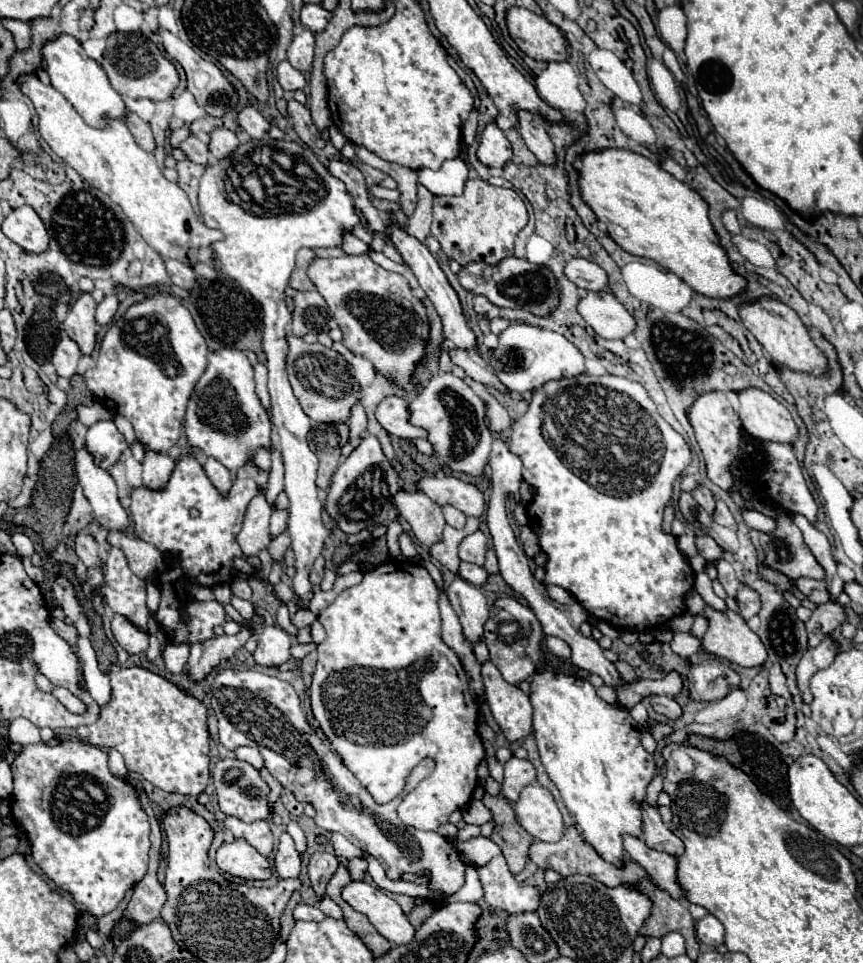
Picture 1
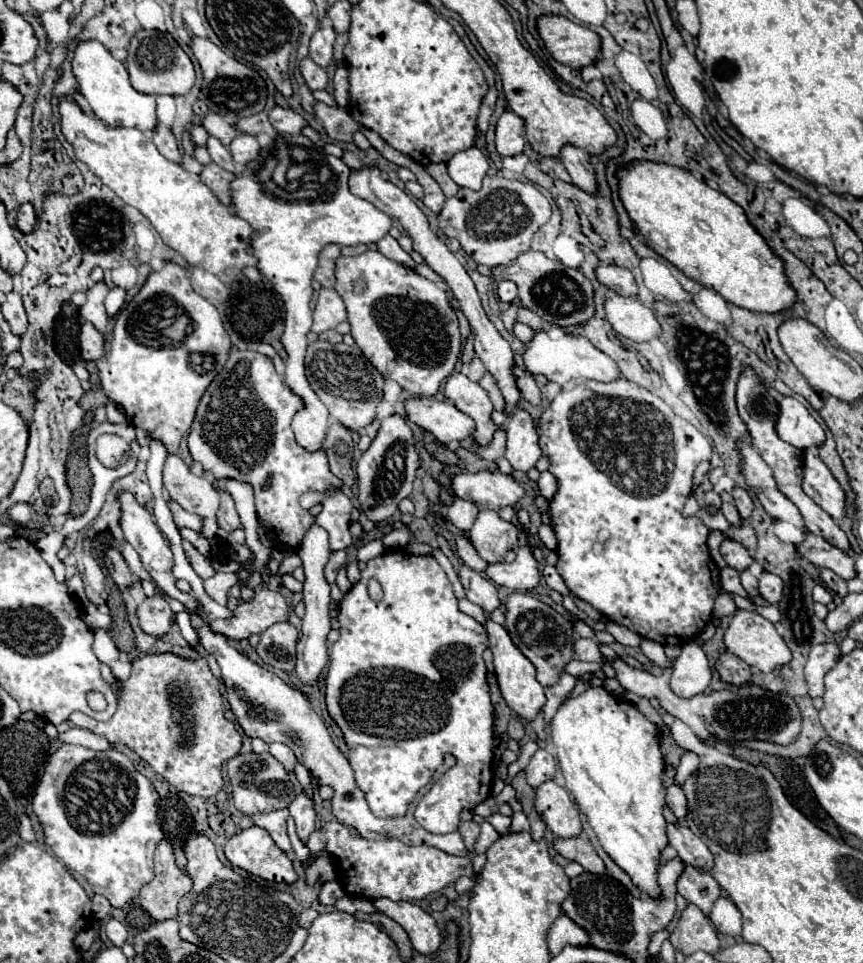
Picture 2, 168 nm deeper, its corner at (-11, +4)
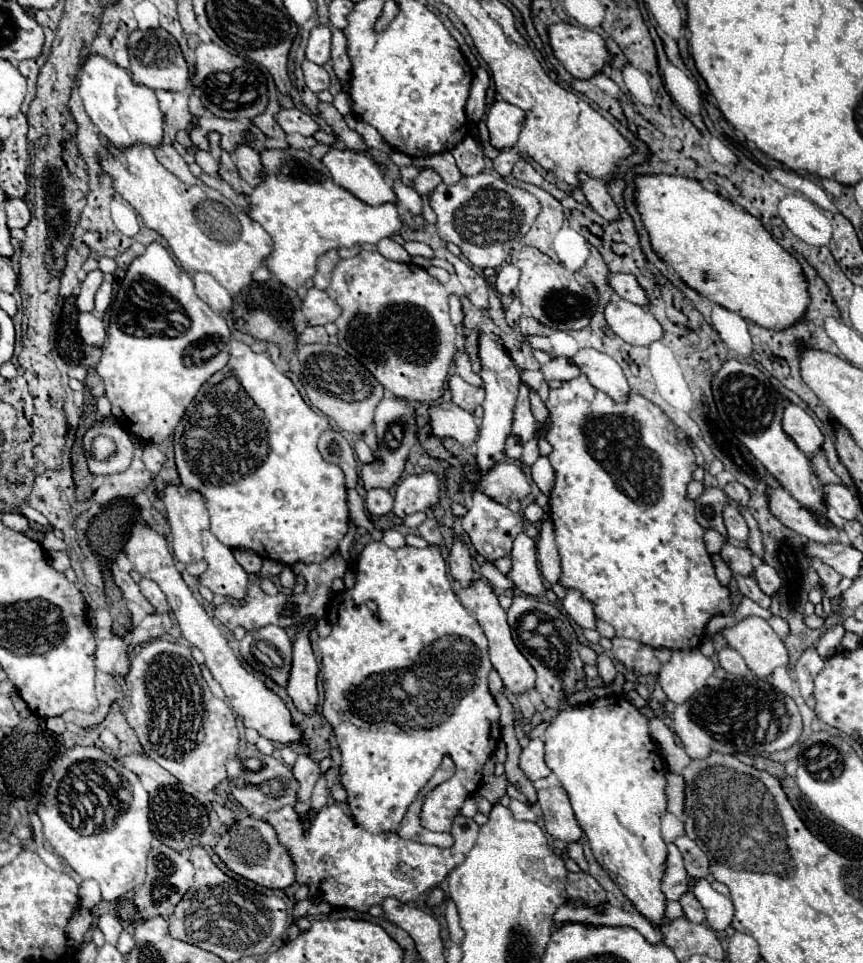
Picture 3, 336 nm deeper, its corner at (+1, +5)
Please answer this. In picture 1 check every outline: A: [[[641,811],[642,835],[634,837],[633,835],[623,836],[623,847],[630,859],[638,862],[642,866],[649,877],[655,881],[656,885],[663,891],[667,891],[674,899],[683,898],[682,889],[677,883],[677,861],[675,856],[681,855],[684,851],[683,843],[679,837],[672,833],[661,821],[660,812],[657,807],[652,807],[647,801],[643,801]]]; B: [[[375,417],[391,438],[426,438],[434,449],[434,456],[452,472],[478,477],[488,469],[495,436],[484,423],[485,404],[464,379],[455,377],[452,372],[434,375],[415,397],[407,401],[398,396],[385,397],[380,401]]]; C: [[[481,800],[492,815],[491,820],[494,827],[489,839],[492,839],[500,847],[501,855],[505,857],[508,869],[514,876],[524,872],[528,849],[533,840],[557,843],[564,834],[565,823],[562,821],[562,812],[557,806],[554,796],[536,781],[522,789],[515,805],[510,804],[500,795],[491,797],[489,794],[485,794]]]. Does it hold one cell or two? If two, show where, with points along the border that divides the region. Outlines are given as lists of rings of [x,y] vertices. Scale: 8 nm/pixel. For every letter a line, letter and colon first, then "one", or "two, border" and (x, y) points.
A: two, border (641, 836), (652, 848), (668, 852), (674, 856)
B: two, border (408, 399), (408, 419), (412, 424), (423, 428), (426, 437)
C: two, border (513, 805), (516, 820), (535, 839)

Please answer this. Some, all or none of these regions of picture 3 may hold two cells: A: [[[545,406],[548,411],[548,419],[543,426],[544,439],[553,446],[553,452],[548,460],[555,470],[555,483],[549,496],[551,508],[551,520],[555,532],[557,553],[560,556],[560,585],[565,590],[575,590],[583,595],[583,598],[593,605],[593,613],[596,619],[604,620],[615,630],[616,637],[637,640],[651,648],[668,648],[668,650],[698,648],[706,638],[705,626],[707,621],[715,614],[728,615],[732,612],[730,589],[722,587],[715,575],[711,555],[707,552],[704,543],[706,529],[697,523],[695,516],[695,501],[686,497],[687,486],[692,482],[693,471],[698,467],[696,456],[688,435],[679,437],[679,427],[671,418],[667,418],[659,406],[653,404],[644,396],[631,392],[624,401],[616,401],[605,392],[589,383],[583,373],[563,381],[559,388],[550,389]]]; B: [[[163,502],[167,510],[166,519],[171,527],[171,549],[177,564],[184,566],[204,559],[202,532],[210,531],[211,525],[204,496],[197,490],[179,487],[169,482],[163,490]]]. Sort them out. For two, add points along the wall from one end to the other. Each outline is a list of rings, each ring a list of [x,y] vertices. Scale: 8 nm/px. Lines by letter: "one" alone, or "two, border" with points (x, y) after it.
A: one
B: one

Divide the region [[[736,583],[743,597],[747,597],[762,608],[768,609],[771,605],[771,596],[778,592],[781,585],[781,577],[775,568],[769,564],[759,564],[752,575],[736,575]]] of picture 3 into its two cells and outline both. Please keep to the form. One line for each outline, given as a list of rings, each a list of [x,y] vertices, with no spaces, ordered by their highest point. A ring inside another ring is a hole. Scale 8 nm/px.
[[[765,562],[754,568],[752,577],[757,581],[760,590],[769,597],[775,595],[781,585],[781,577],[775,568],[772,568],[769,564],[765,564]]]
[[[736,575],[735,578],[737,580],[737,586],[739,586],[738,588],[741,594],[743,594],[743,597],[753,600],[753,602],[756,602],[756,604],[759,604],[762,608],[768,609],[770,607],[772,598],[766,596],[764,592],[760,590],[757,581],[753,579],[752,575]]]

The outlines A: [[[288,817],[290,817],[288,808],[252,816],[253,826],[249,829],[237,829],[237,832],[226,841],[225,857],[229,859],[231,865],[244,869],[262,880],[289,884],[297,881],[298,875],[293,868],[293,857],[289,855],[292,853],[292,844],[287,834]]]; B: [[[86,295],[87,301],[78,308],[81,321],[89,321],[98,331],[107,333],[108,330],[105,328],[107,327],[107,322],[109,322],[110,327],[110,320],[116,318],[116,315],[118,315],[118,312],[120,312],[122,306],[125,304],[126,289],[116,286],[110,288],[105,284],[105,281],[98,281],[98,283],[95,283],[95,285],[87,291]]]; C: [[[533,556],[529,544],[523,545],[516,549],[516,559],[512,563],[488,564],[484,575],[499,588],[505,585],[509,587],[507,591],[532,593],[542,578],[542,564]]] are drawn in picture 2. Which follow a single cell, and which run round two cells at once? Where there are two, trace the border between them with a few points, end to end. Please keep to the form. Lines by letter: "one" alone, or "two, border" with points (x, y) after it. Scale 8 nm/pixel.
A: two, border (254, 824), (264, 828), (272, 840), (288, 854)
B: two, border (110, 288), (103, 302), (106, 315), (110, 319)
C: one

